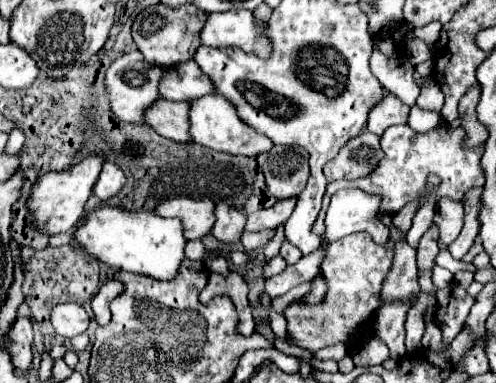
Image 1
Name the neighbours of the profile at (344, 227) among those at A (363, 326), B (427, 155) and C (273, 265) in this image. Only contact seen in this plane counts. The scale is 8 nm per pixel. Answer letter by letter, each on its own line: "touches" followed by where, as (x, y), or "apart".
A: touches (361, 231)
B: touches (349, 188)
C: apart

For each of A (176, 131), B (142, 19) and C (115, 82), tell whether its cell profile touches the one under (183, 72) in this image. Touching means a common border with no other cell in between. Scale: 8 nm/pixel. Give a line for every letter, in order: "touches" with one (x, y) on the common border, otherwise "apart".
A: touches (173, 100)
B: touches (177, 63)
C: touches (159, 83)

